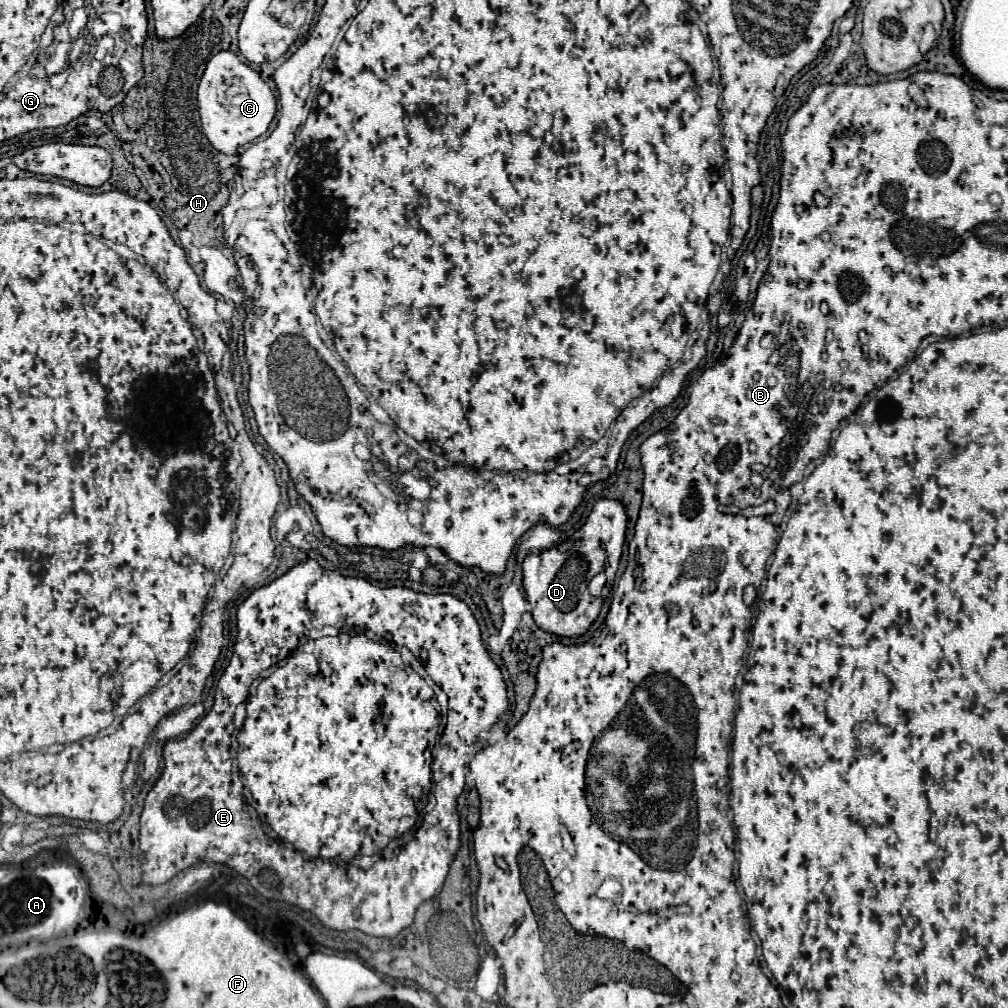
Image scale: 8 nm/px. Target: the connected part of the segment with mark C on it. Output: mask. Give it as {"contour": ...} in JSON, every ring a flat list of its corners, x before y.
{"contour":[[222,50,210,58,200,78,198,110,202,130,210,144,222,154,234,154,268,130,276,114,276,98,256,70,242,62,234,52]]}

